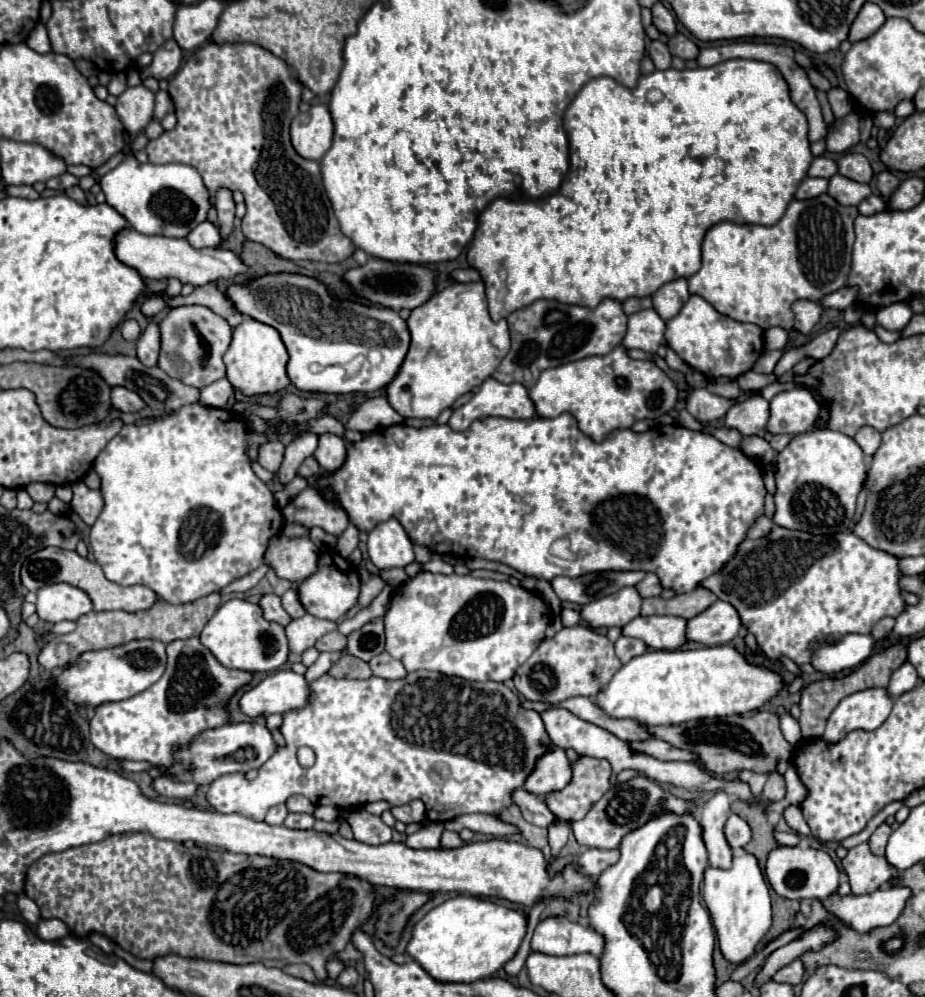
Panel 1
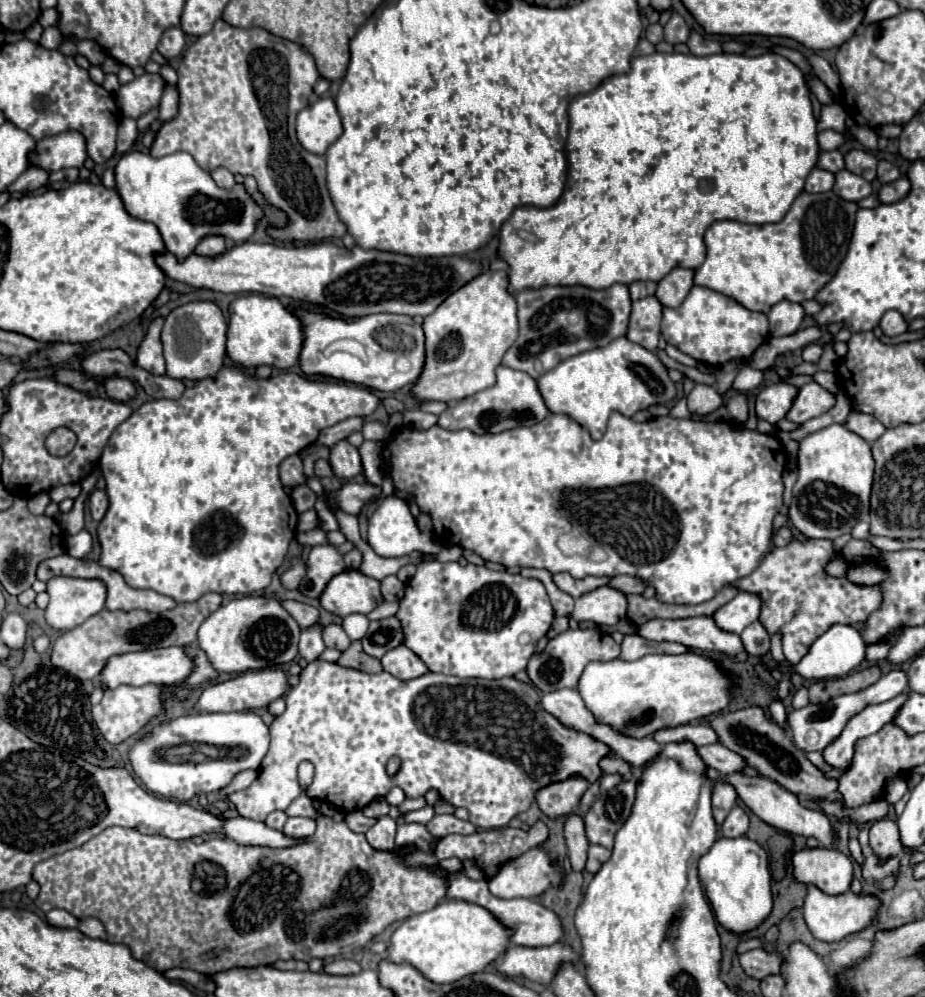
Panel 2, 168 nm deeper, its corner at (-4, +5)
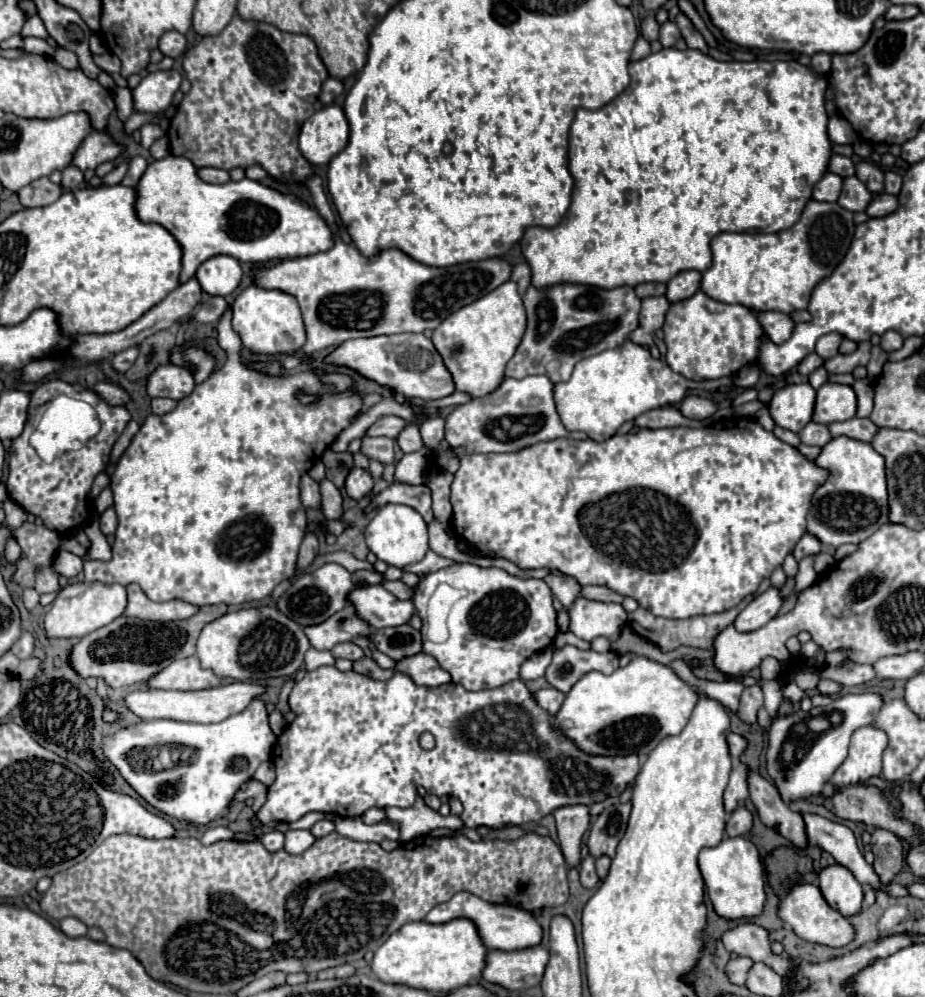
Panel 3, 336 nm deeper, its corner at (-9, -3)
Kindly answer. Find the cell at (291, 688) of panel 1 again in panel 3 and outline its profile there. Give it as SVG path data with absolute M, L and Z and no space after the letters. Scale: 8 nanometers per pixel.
M226 683L218 685L214 689L202 689L202 691L162 691L162 689L146 689L146 691L134 691L126 697L126 705L142 719L174 719L174 721L194 721L194 723L218 723L234 713L242 713L246 705L254 697L262 697L266 693L264 685L258 683Z

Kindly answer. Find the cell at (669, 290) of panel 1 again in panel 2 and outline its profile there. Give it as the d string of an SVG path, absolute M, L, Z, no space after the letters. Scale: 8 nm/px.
M675 267L671 273L667 273L657 287L657 299L665 307L677 307L687 297L689 289L693 287L693 269Z

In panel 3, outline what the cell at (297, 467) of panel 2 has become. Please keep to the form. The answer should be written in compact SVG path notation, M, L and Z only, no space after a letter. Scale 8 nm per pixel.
M304 473L300 479L300 497L304 507L312 507L312 509L320 509L320 491L318 491L318 483Z

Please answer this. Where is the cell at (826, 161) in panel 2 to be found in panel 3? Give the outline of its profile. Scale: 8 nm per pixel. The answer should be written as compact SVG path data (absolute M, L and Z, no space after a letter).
M832 155L830 165L828 165L828 171L830 171L830 173L836 173L836 175L840 175L840 177L850 177L850 175L854 175L854 163L852 163L850 157Z

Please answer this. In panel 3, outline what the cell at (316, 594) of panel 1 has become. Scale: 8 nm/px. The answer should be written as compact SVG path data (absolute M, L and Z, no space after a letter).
M358 585L348 593L348 601L372 629L404 625L414 613L412 601L398 601L382 585Z

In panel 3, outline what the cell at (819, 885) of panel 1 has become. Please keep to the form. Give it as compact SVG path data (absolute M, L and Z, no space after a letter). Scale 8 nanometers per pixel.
M830 865L818 873L818 883L830 907L842 915L854 915L862 907L862 885L844 865Z

